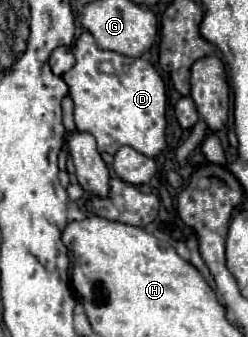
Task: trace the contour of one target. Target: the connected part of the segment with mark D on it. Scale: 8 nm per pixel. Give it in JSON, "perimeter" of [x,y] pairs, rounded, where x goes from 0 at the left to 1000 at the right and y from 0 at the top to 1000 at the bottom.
{"perimeter":[[[343,92],[294,134],[294,163],[310,175],[302,199],[254,223],[254,240],[278,258],[278,282],[302,306],[302,371],[319,389],[351,389],[391,412],[391,442],[407,454],[464,460],[480,436],[520,430],[593,466],[625,466],[665,436],[665,252],[625,199],[569,169],[512,169],[464,151],[407,151],[383,134],[383,116],[359,92]]]}

